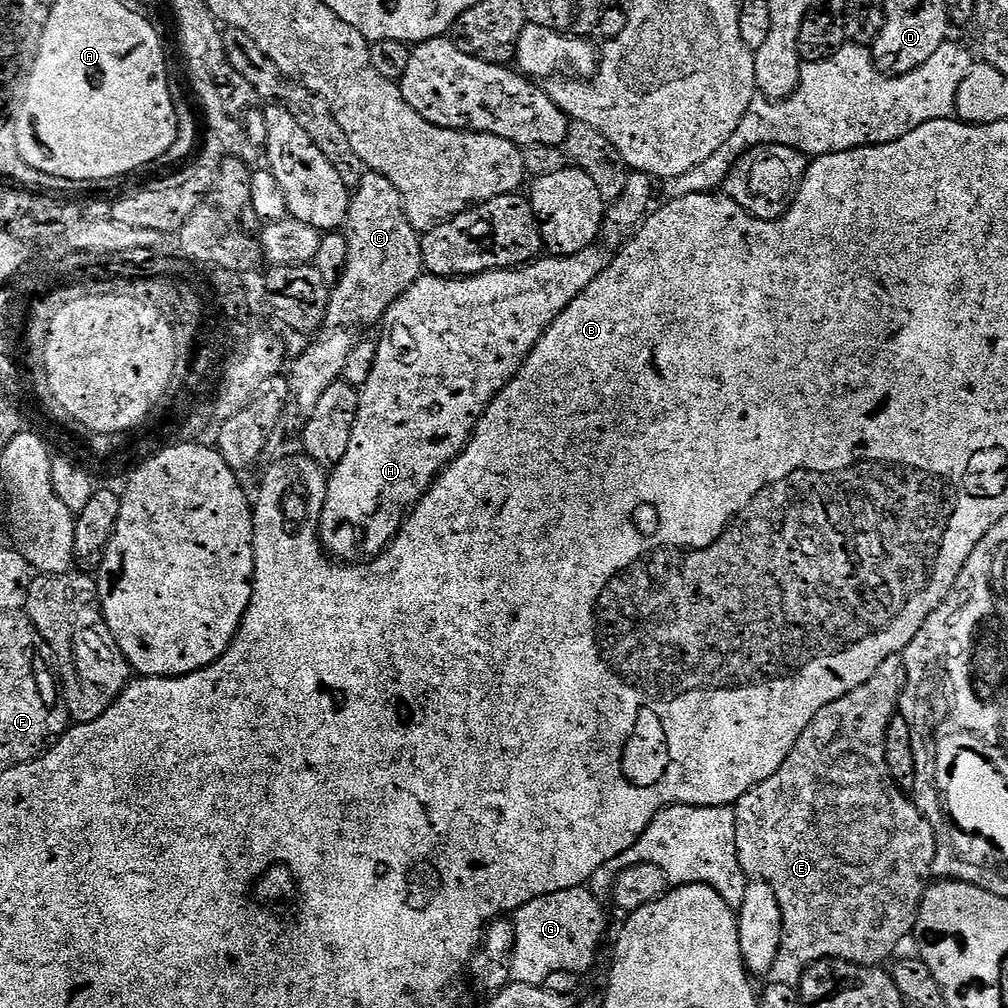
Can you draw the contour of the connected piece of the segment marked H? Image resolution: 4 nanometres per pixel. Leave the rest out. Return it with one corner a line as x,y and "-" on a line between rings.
595,243
573,256
545,255
519,268
500,268
496,272
482,272
479,276
445,278
422,274
388,307
382,327
392,333
384,332
380,338
378,337
376,361
370,370
369,380
358,392
360,405
356,407
356,421
350,434
350,444
346,446
346,454
340,459
340,463
331,469
332,477
329,478
328,489
324,492
324,509
320,512
318,539
329,557
340,562
364,562
369,558
379,556
395,540
396,533
400,531
406,517
420,503
420,499
432,487
437,476
464,451
476,430
476,423
488,409
489,402
495,398
497,392
501,392
516,377
520,367
524,365
524,359
532,353
532,348
544,337
544,331
555,322
558,314
562,314
562,310
566,310
566,306
570,306
570,302
574,302
574,298
578,298
578,294
586,290
586,286
594,282
594,278
598,278
612,265
613,253
600,247
599,243

